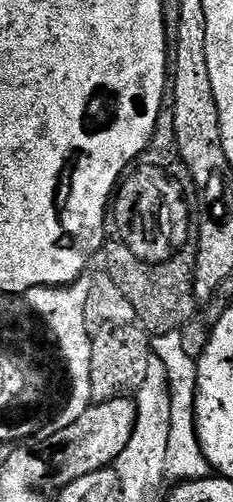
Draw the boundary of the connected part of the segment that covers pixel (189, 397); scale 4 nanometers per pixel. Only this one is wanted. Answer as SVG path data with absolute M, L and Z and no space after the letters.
M181 331L160 334L153 341L157 363L166 371L172 402L172 434L168 446L168 472L175 481L205 480L212 467L202 449L198 434L198 418L195 412L198 394L198 361L184 348Z

